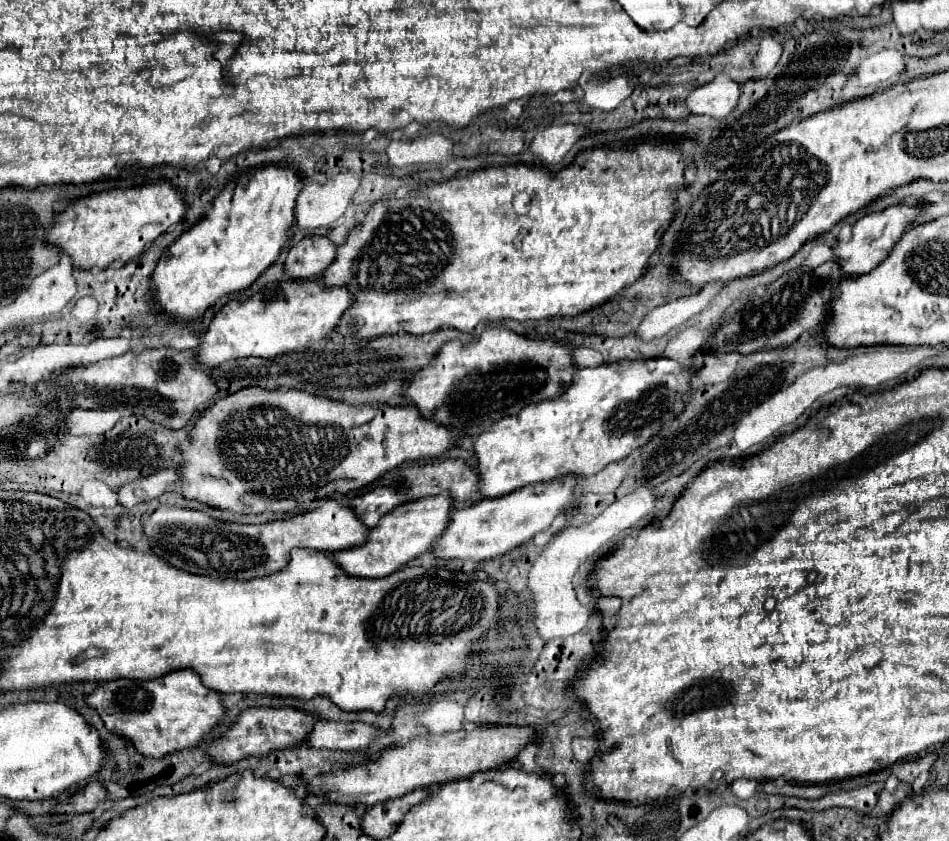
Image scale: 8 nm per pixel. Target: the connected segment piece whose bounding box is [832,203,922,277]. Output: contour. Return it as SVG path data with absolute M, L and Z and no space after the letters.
M892 205L884 211L878 213L868 213L864 217L860 217L854 227L852 227L852 239L850 241L838 241L832 251L834 251L834 261L840 265L842 273L846 277L852 275L864 275L868 271L872 271L874 265L882 263L884 257L888 255L888 249L894 247L896 241L900 241L902 233L910 227L910 223L920 215L922 207L920 205Z

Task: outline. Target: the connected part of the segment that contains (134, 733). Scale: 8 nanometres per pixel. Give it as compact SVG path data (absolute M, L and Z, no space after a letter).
M172 671L152 681L134 681L134 679L116 679L108 683L98 683L98 687L86 695L86 703L98 711L108 731L118 737L128 739L136 745L136 749L144 757L164 757L172 751L192 749L202 737L224 717L226 709L222 705L222 695L216 691L208 691L204 683L198 683L198 675L194 671Z

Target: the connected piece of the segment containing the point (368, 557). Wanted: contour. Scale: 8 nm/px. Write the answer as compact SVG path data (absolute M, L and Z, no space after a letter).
M434 495L434 497L424 497L416 501L406 501L400 507L392 509L376 527L368 531L368 537L362 545L336 551L332 553L334 563L352 577L386 577L404 567L410 559L418 557L426 549L432 547L432 543L442 535L448 515L454 511L452 507L452 497L450 495Z

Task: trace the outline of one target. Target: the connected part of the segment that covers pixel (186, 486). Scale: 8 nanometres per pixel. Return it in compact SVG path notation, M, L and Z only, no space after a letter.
M244 387L202 411L200 419L190 429L188 441L178 445L182 457L178 463L178 493L208 507L230 509L244 515L260 515L264 511L294 513L316 497L328 497L332 491L358 491L404 461L438 457L454 447L456 441L458 433L454 429L436 425L410 405L350 405L298 389L268 391L262 387Z

